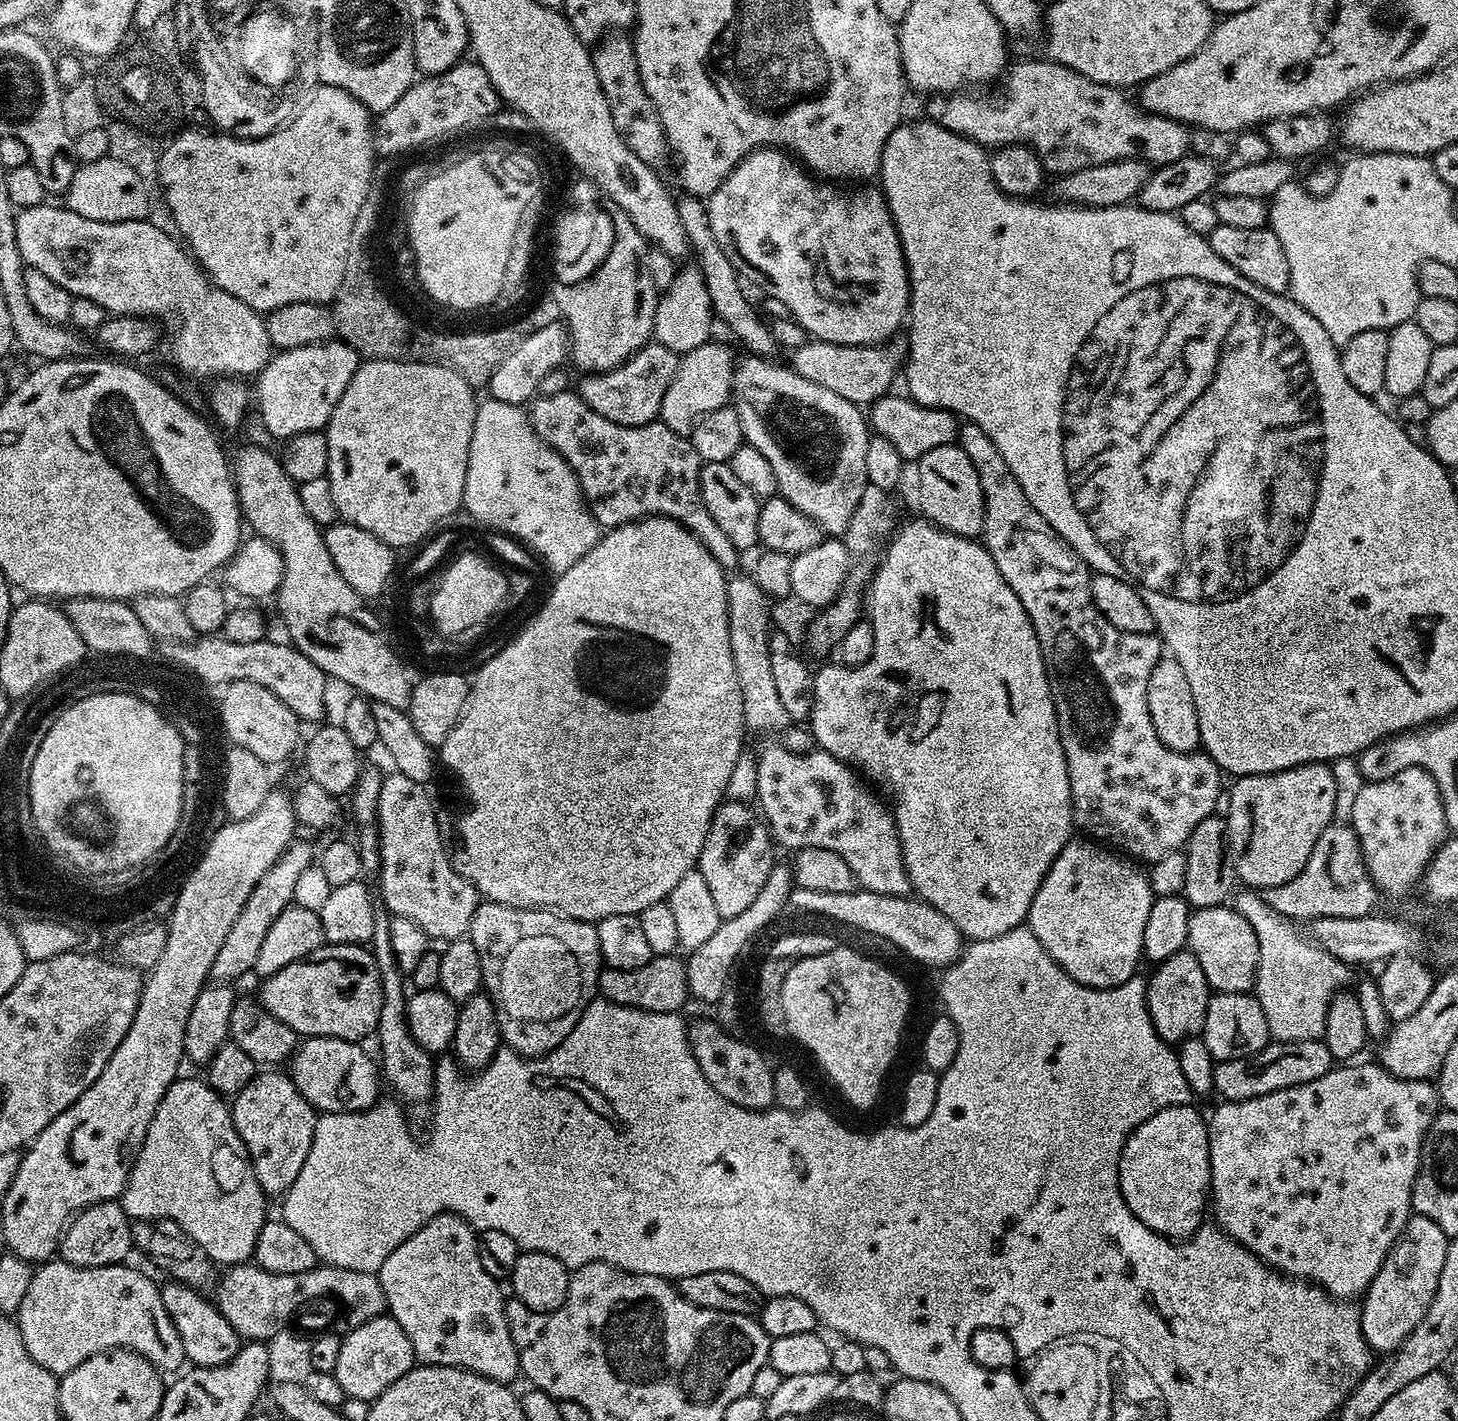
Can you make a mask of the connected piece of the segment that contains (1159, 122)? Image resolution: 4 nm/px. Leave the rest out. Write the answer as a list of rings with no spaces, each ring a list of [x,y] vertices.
[[[1047,58],[1015,64],[1007,69],[1003,77],[1004,89],[993,96],[975,96],[972,90],[957,90],[947,99],[940,94],[929,95],[927,119],[939,122],[946,130],[964,136],[975,144],[983,144],[988,150],[1005,148],[1007,144],[1027,144],[1036,151],[1048,174],[1067,174],[1090,166],[1102,166],[1106,162],[1135,160],[1137,157],[1149,165],[1159,166],[1178,162],[1178,158],[1189,155],[1192,134],[1185,125],[1169,116],[1153,116],[1144,111],[1135,99],[1127,100],[1121,89],[1094,82]]]

